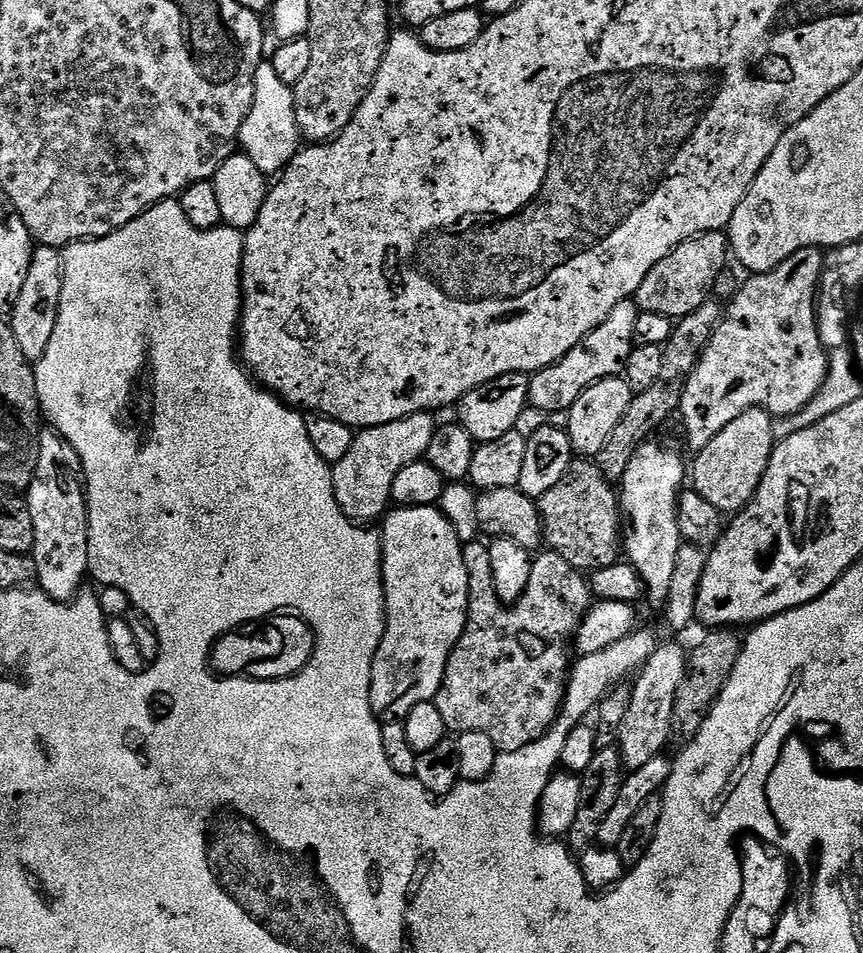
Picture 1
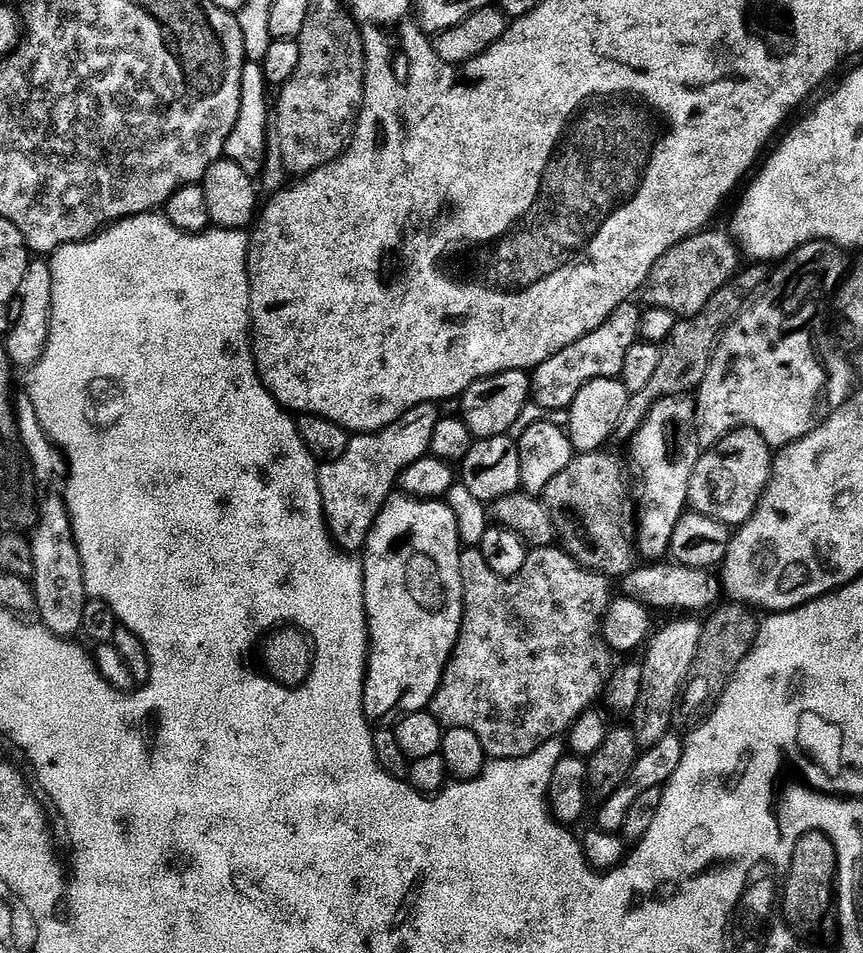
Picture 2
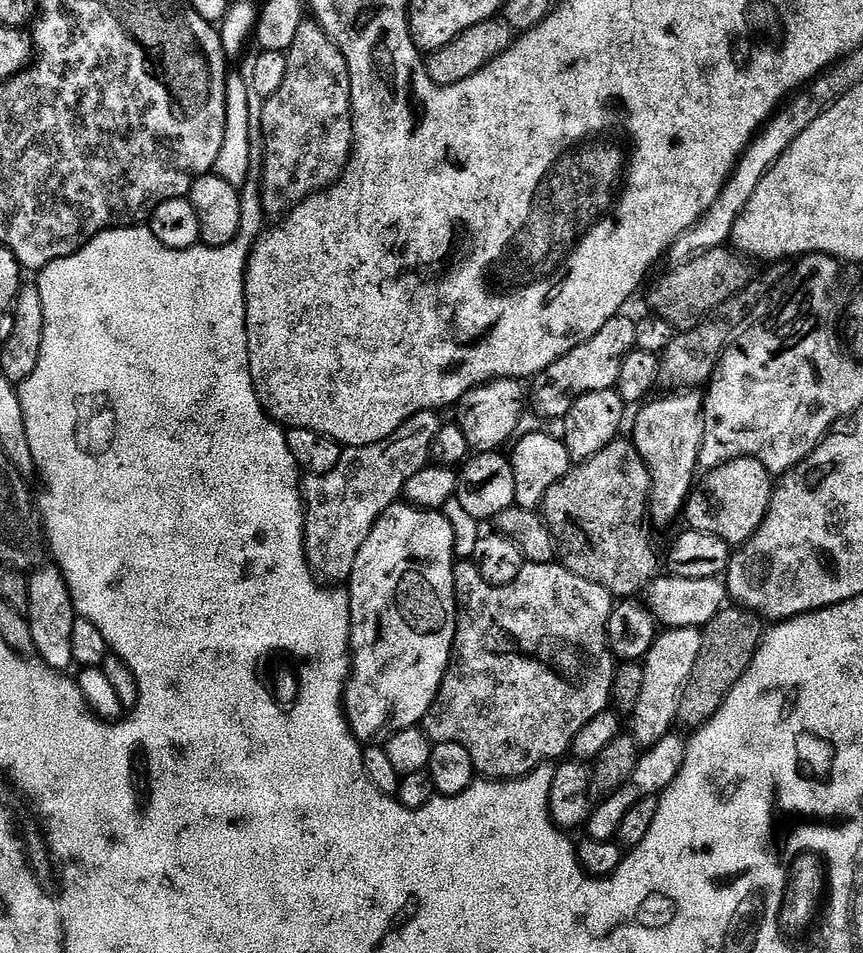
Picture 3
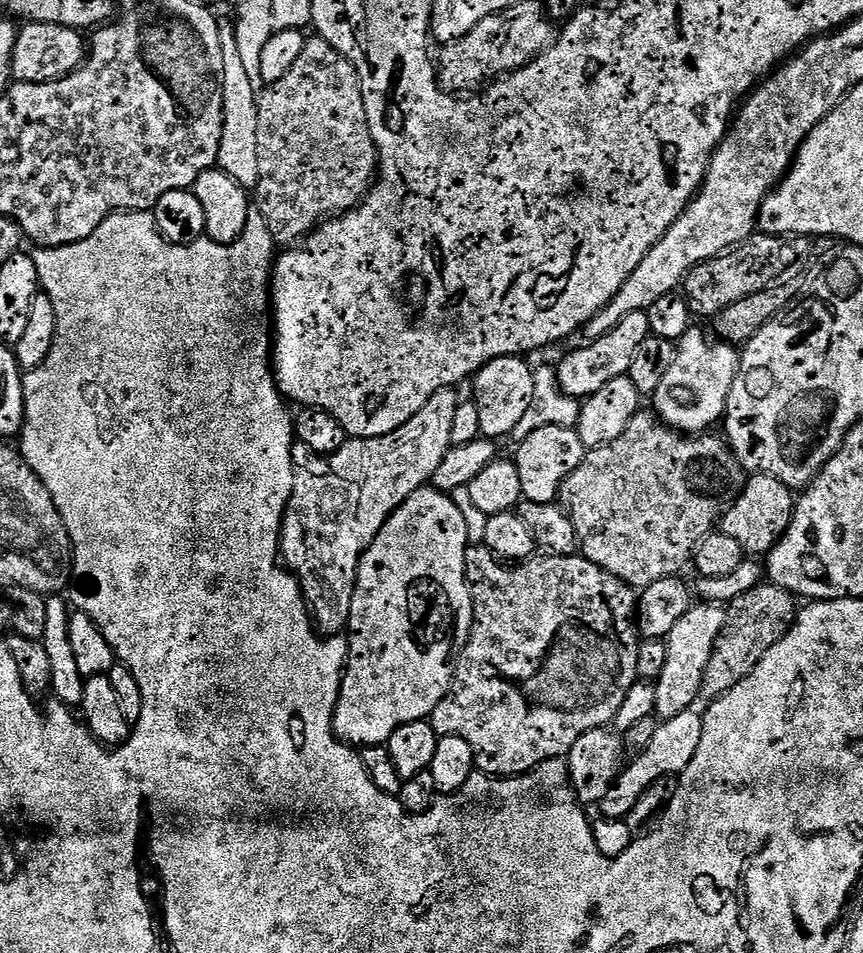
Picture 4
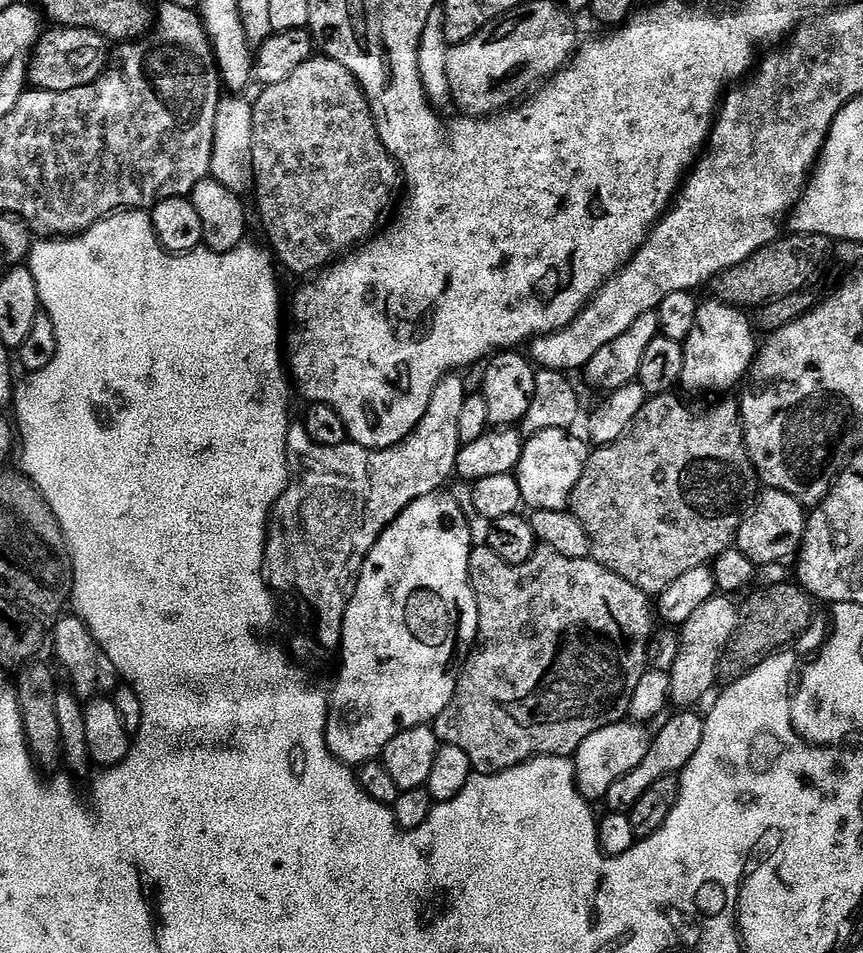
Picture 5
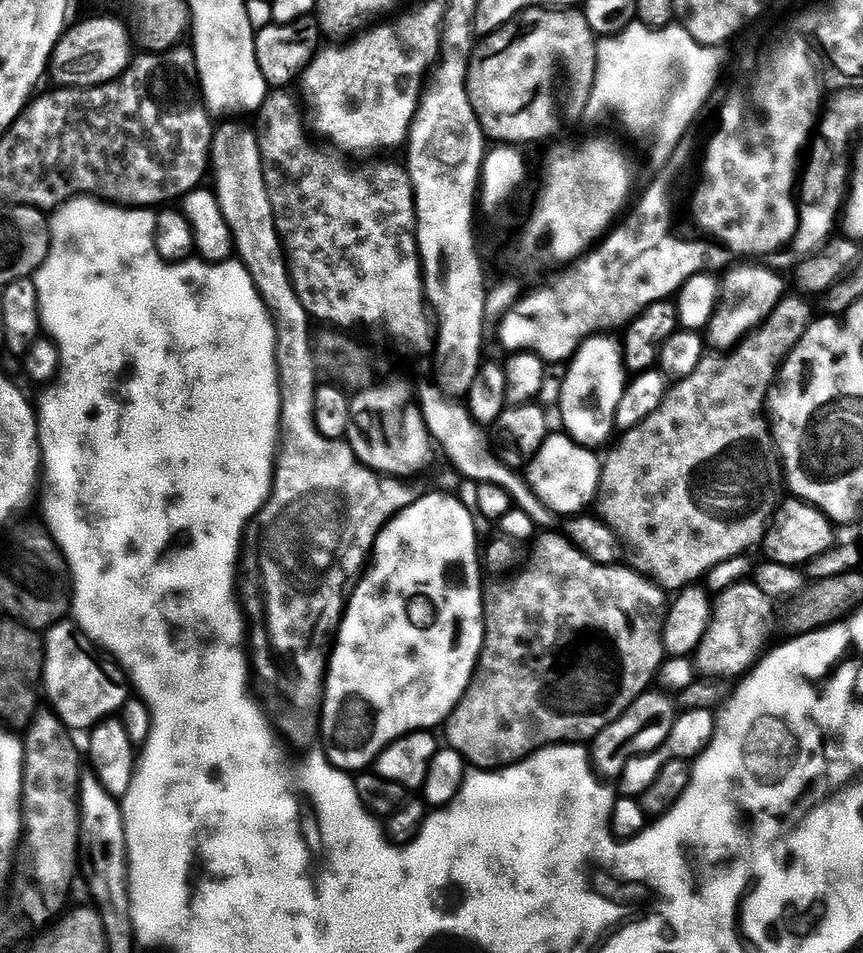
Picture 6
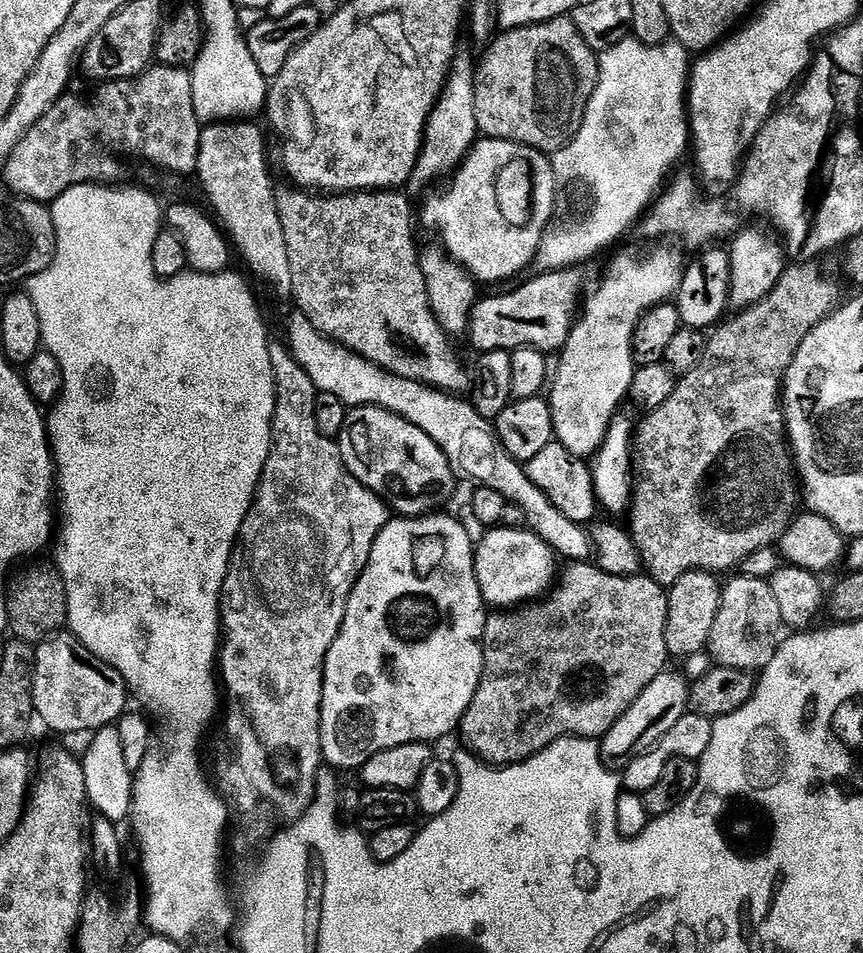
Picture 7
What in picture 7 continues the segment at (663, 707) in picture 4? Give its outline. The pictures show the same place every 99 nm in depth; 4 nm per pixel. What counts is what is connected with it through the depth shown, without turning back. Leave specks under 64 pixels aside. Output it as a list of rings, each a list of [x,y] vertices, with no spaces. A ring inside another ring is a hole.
[[[736,575],[731,577],[733,580],[729,584],[723,585],[721,606],[714,619],[706,651],[725,670],[737,668],[756,674],[772,661],[780,648],[780,632],[785,631],[782,610],[778,610],[778,598],[774,598],[774,590],[768,580]]]

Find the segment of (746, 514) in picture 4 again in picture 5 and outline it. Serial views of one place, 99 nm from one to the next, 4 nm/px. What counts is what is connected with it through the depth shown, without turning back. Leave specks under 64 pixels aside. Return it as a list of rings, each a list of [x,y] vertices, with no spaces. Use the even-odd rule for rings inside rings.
[[[765,487],[757,495],[750,511],[740,521],[734,548],[752,564],[780,564],[801,551],[806,540],[806,508],[793,496],[777,488]]]

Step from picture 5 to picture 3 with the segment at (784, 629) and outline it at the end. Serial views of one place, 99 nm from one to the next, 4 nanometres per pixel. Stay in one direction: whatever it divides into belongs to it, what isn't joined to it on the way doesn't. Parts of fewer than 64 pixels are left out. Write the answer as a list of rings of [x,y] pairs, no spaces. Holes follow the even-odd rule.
[[[725,606],[703,629],[704,641],[700,657],[682,698],[682,706],[678,717],[679,723],[699,726],[705,724],[722,706],[728,691],[742,678],[748,663],[756,657],[760,648],[763,624],[748,608],[732,608]]]

